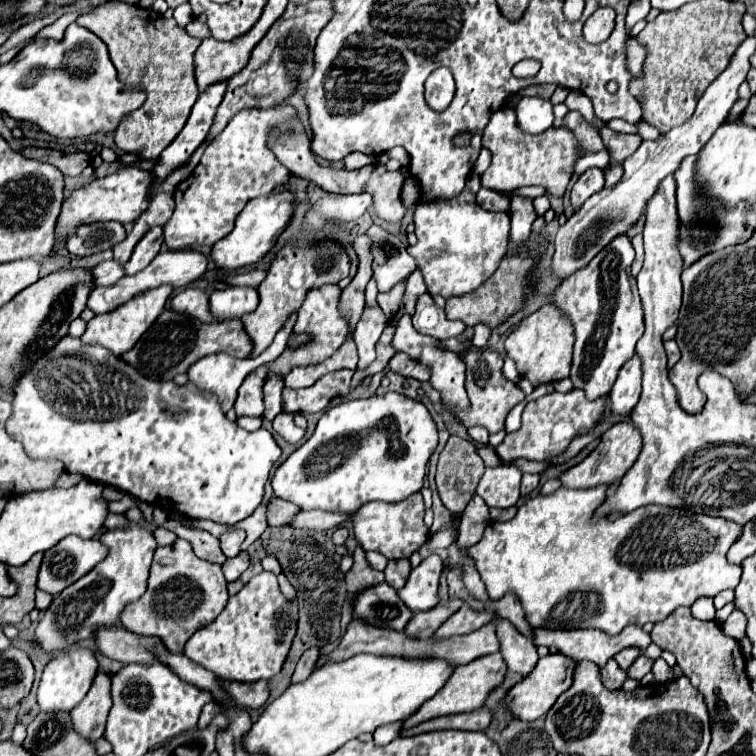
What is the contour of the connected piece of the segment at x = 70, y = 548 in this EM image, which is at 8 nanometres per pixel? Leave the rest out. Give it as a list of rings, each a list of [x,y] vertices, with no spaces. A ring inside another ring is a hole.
[[[75,535],[61,539],[59,547],[51,547],[43,555],[37,587],[49,595],[59,595],[107,555],[109,549],[99,539],[79,539]]]

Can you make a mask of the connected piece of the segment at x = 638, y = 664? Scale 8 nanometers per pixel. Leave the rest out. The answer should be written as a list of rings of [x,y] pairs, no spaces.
[[[643,653],[635,659],[635,663],[627,669],[627,675],[631,677],[631,679],[641,679],[645,673],[649,673],[651,671],[651,667],[653,667],[653,659],[649,659],[649,657],[645,657]]]

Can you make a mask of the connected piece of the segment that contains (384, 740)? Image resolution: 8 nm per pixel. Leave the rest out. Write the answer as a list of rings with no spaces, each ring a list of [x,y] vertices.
[[[393,723],[391,727],[379,727],[379,731],[373,733],[375,745],[387,745],[387,743],[391,743],[393,739],[399,737],[401,729],[403,729],[403,723]]]

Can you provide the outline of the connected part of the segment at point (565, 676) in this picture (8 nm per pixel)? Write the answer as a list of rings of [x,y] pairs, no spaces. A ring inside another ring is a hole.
[[[553,653],[553,655],[547,655],[547,657],[539,659],[533,673],[527,675],[521,683],[517,683],[507,693],[507,711],[511,711],[517,719],[523,719],[523,721],[531,721],[531,719],[537,719],[537,717],[545,715],[553,707],[557,697],[571,687],[575,665],[577,663],[571,657],[565,657],[561,653]]]

